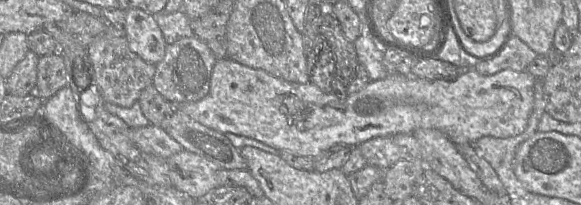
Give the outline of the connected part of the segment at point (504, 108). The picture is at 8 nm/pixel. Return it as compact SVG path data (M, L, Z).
M223 58L216 59L211 73L209 93L204 98L195 102L187 102L174 106L176 107L176 109L179 109L186 113L193 120L220 133L232 133L239 136L249 137L278 150L288 150L295 155L315 157L322 151L336 144L344 144L349 147L355 147L374 137L388 136L398 133L410 134L421 128L433 128L440 130L449 139L451 139L451 141L453 141L455 145L474 143L475 141L485 136L491 136L495 138L510 138L517 136L524 132L527 127L528 119L530 117L534 104L534 85L536 80L537 78L527 71L514 71L512 69L504 69L493 75L481 75L475 69L461 69L461 74L453 81L430 81L426 79L416 78L412 75L403 76L395 72L388 74L387 77L384 79L369 81L369 83L360 91L348 95L346 99L339 99L332 92L322 92L316 85L311 82L304 84L288 82L269 74L262 69L254 69L242 65L229 58Z

